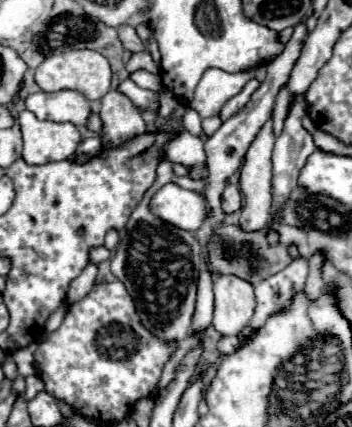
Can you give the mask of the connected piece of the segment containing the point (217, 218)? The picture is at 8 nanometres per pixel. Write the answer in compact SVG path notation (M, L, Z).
M299 23L299 25L295 27L293 37L291 37L289 43L285 45L283 53L277 55L277 57L267 65L267 79L265 79L265 81L259 85L259 89L251 95L249 103L247 103L239 113L235 113L233 117L229 117L227 121L223 121L221 127L219 127L219 129L207 139L207 143L205 143L207 165L209 165L209 179L207 179L207 187L205 187L205 199L207 199L207 207L209 207L209 211L211 211L211 215L205 219L205 223L203 223L201 229L197 231L197 237L199 237L201 245L203 245L203 255L205 255L205 245L207 245L207 241L209 241L211 231L213 231L213 229L223 221L223 217L225 217L223 211L221 211L221 193L223 193L223 187L227 185L227 179L241 167L243 157L245 157L245 151L249 149L249 145L251 145L251 141L255 139L255 135L257 135L257 131L261 129L261 125L269 119L269 115L271 115L271 111L273 111L273 105L275 105L275 97L277 97L281 85L287 83L289 73L291 73L291 69L293 69L293 65L295 65L295 61L297 61L297 57L299 57L299 53L301 53L301 45L303 45L303 39L305 39L305 37L307 37L307 29L305 29L303 23Z

